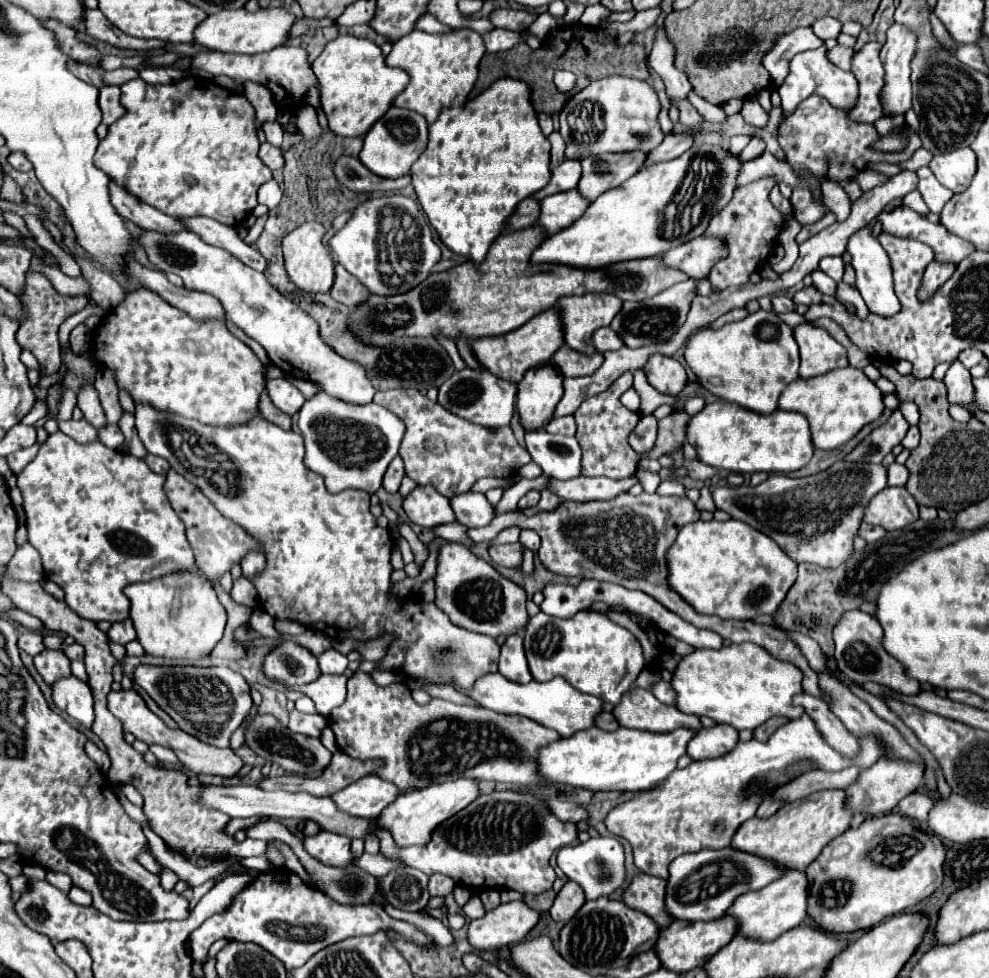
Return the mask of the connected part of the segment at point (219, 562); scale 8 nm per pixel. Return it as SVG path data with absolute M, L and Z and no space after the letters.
M172 468L166 474L164 490L166 490L166 496L172 504L172 508L176 510L176 514L180 516L180 520L186 526L186 538L190 542L198 568L210 582L216 582L224 572L230 572L234 564L240 564L240 558L244 558L244 554L248 554L248 550L262 552L260 542L256 542L256 538L252 538L252 534L248 534L236 522L224 518L216 510L216 506L212 506L212 502L196 486L192 486L192 482L188 482L182 474L178 474Z

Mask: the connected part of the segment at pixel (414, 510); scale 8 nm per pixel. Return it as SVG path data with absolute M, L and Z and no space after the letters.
M416 486L402 500L402 508L410 522L424 528L434 528L438 524L456 520L450 500L436 492L432 486Z

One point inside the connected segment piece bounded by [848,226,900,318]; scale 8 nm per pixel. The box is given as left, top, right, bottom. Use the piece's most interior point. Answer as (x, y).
(873, 273)

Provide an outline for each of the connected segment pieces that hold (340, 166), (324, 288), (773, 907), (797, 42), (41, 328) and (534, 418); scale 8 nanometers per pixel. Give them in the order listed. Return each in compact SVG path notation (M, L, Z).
M340 156L334 164L334 176L344 188L352 192L388 192L402 190L410 184L410 176L402 176L396 180L378 178L354 156Z
M306 222L298 226L294 232L290 232L284 242L284 262L286 262L286 272L290 280L306 292L328 292L330 284L334 284L334 256L332 252L322 244L322 238L326 234L326 228L320 222Z
M788 870L782 878L774 880L772 884L742 894L734 906L728 910L730 916L734 916L740 924L738 934L760 938L760 940L776 940L780 934L800 926L808 918L808 878L800 870Z
M798 28L776 38L776 44L762 58L762 66L770 72L774 86L780 86L788 74L788 64L794 54L820 48L822 40L810 28Z
M28 272L28 284L26 290L18 296L24 310L28 312L28 320L20 324L18 332L16 332L16 342L22 350L30 350L38 362L44 368L44 374L54 374L60 370L62 366L62 358L60 358L60 344L58 344L58 326L72 314L76 314L78 310L82 310L88 304L86 296L62 296L54 290L54 286L50 284L48 278L44 278L42 274L34 274Z
M552 364L530 368L524 374L522 382L518 384L516 406L526 432L540 430L550 422L552 412L564 392L562 380L564 376Z

